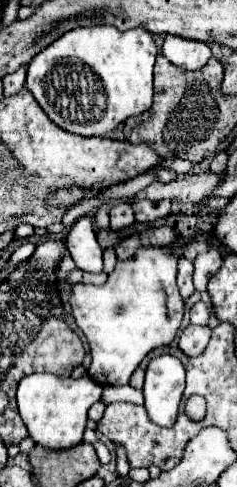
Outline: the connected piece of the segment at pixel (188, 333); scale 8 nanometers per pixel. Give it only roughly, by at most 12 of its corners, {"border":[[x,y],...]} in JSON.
{"border":[[189,323],[179,339],[185,355],[199,355],[211,327]]}

